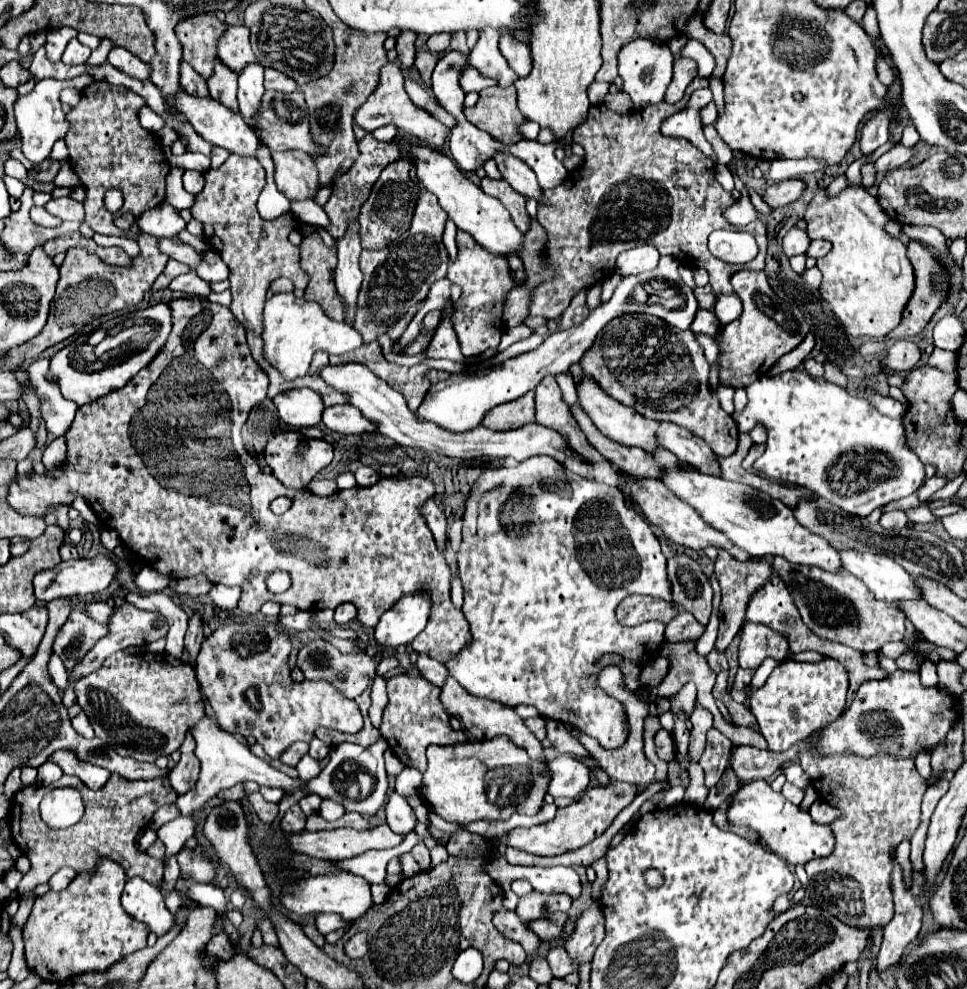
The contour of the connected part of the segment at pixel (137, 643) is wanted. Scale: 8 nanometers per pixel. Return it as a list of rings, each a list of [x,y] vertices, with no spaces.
[[[125,601],[123,605],[115,607],[115,611],[109,615],[107,629],[109,629],[107,635],[103,639],[99,639],[95,643],[95,647],[91,647],[91,651],[87,651],[87,655],[83,659],[79,659],[79,663],[75,665],[75,671],[67,671],[69,673],[69,683],[75,683],[81,677],[97,671],[111,653],[117,653],[117,651],[123,651],[123,649],[129,649],[129,647],[143,647],[143,645],[149,645],[151,641],[157,641],[157,639],[165,637],[169,625],[167,625],[167,621],[159,613],[137,609],[135,605]]]

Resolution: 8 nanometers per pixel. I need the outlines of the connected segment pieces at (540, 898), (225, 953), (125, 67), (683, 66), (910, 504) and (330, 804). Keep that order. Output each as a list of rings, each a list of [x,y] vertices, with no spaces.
[[[533,891],[531,895],[527,895],[519,901],[515,913],[521,919],[521,923],[529,929],[531,921],[547,917],[551,913],[569,911],[569,907],[571,907],[571,897],[569,895],[543,895],[543,893]]]
[[[217,933],[209,943],[207,943],[207,953],[211,953],[217,959],[231,959],[237,949],[233,945],[233,941],[229,939],[227,933]]]
[[[111,47],[107,61],[139,81],[147,81],[151,75],[151,65],[143,63],[141,59],[135,59],[135,55],[123,51],[123,47]]]
[[[677,59],[675,65],[673,65],[673,79],[671,79],[671,85],[667,87],[667,93],[665,93],[665,101],[667,103],[677,103],[687,85],[697,77],[697,65],[695,61],[691,59]]]
[[[916,493],[899,499],[897,501],[893,501],[882,508],[883,512],[888,512],[891,510],[901,509],[901,510],[908,510],[908,509],[915,509],[919,506],[924,504],[924,502],[920,502]]]
[[[323,801],[321,807],[319,807],[319,815],[321,815],[325,821],[335,821],[335,819],[339,819],[343,813],[345,813],[345,809],[339,809],[335,801]]]

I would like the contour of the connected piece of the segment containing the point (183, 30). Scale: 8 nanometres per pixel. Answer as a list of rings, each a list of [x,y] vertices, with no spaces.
[[[199,13],[181,19],[175,27],[175,35],[183,47],[183,59],[205,79],[213,73],[213,59],[217,57],[215,45],[223,29],[225,23],[213,13]]]

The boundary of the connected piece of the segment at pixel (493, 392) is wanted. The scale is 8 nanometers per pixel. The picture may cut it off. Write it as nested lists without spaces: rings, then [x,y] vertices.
[[[661,257],[659,261],[659,267],[653,271],[653,273],[645,273],[645,275],[631,275],[631,277],[623,277],[619,287],[615,289],[613,297],[603,303],[601,307],[597,307],[595,311],[589,313],[589,317],[577,325],[577,327],[571,327],[567,331],[561,331],[561,333],[553,333],[547,341],[543,341],[535,351],[529,351],[529,353],[523,353],[523,355],[517,355],[517,357],[511,357],[507,361],[503,361],[503,365],[497,365],[497,367],[491,367],[491,369],[483,369],[483,371],[475,371],[475,373],[451,373],[449,379],[445,381],[439,381],[435,385],[431,385],[429,389],[429,395],[423,399],[423,403],[419,405],[417,409],[417,419],[427,419],[429,423],[439,423],[439,427],[451,431],[451,433],[461,433],[461,431],[471,431],[475,429],[485,413],[489,409],[493,409],[495,405],[501,405],[501,403],[507,403],[507,401],[513,401],[513,399],[519,399],[521,395],[525,395],[527,391],[535,389],[547,375],[553,375],[557,377],[559,373],[567,373],[571,365],[575,365],[581,355],[593,345],[597,333],[617,315],[623,315],[623,313],[651,313],[659,319],[663,319],[665,323],[669,323],[671,327],[675,329],[691,329],[691,323],[695,319],[695,313],[697,313],[697,303],[695,303],[695,297],[693,297],[693,291],[691,289],[683,289],[683,295],[685,295],[685,307],[679,307],[679,309],[665,309],[661,305],[649,305],[649,303],[637,303],[633,301],[633,291],[639,283],[647,283],[649,279],[669,279],[673,283],[681,283],[679,279],[679,273],[677,273],[677,267],[679,267],[679,261],[675,257]]]

